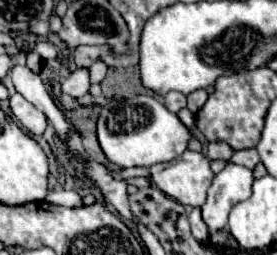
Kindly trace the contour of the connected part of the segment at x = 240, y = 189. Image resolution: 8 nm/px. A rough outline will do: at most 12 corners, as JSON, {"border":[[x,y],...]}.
{"border":[[227,162],[201,214],[211,232],[251,196],[253,172]]}

